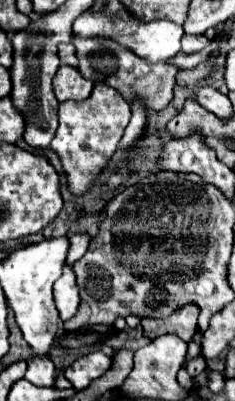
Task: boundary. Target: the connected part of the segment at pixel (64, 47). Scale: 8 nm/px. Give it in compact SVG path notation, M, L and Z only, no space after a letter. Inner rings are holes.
M59 43L59 59L61 59L63 65L77 67L79 61L75 57L75 45L73 43Z

